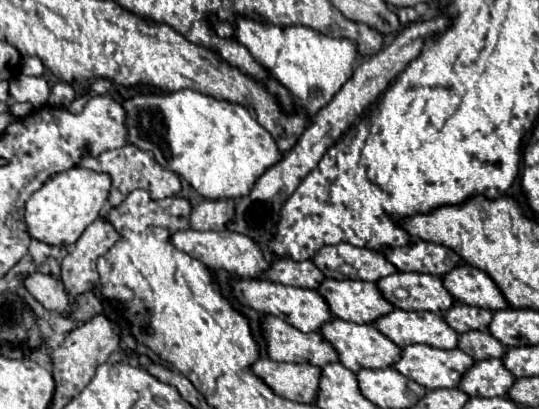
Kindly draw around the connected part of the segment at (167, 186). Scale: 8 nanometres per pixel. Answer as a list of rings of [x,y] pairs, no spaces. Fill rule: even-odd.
[[[124,145],[120,149],[112,149],[112,151],[104,151],[102,155],[84,155],[82,161],[78,163],[80,167],[86,167],[86,169],[92,169],[92,171],[102,171],[102,173],[108,173],[110,179],[112,179],[112,189],[110,189],[110,205],[116,207],[120,201],[124,201],[124,197],[132,191],[132,189],[148,189],[152,199],[164,199],[164,197],[172,197],[176,193],[180,193],[182,185],[180,185],[180,179],[176,173],[164,169],[152,155],[152,151],[142,151],[134,145]]]

